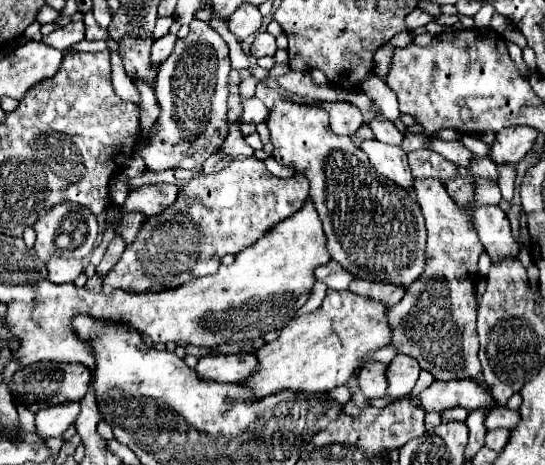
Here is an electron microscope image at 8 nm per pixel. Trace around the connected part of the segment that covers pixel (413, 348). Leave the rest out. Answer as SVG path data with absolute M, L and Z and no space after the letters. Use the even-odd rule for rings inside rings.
M414 180L416 200L426 218L426 270L408 286L404 298L388 308L388 322L394 330L392 346L414 356L436 380L480 376L476 338L476 274L478 256L484 250L472 226L470 212L460 208L440 180Z

